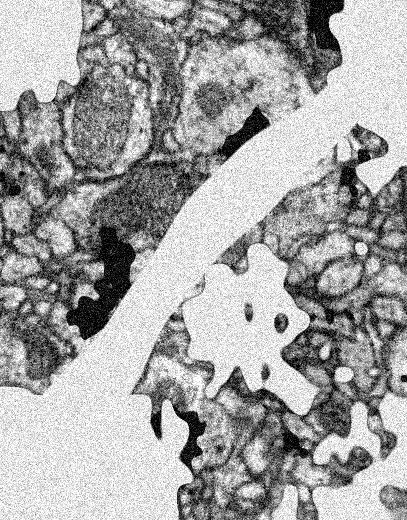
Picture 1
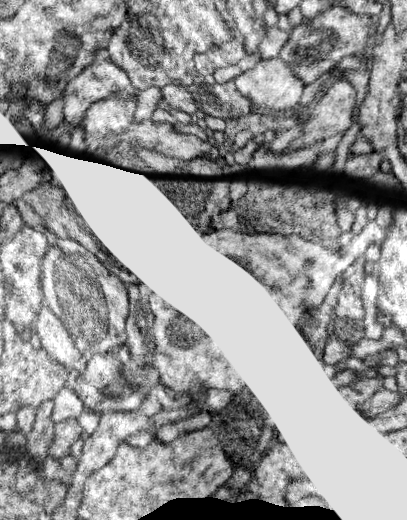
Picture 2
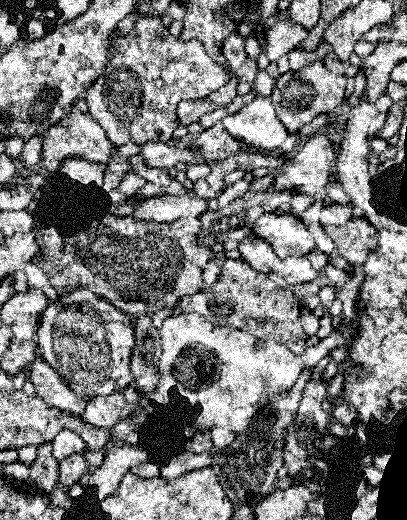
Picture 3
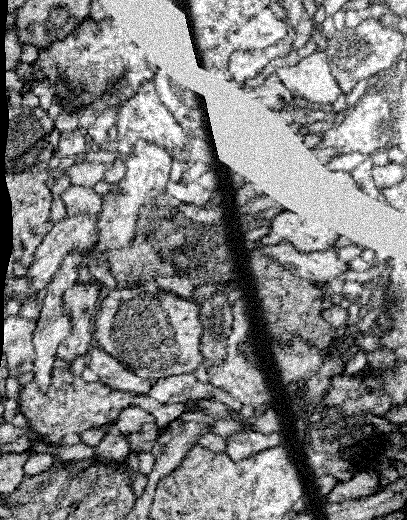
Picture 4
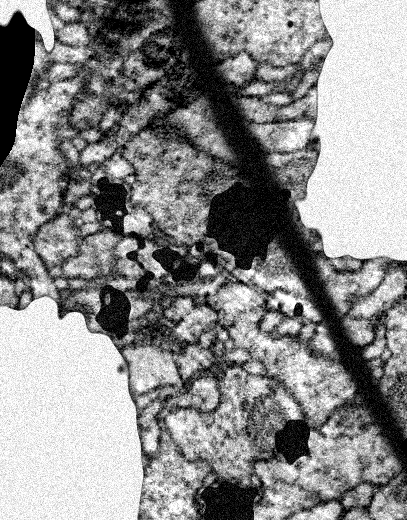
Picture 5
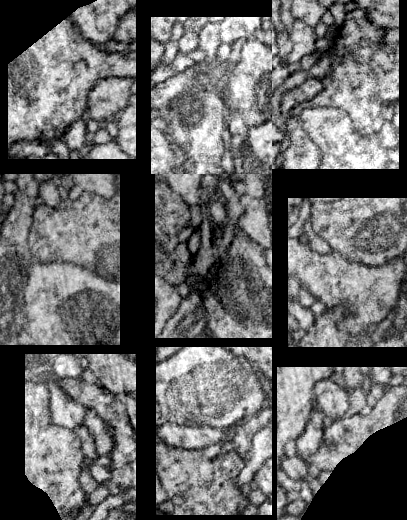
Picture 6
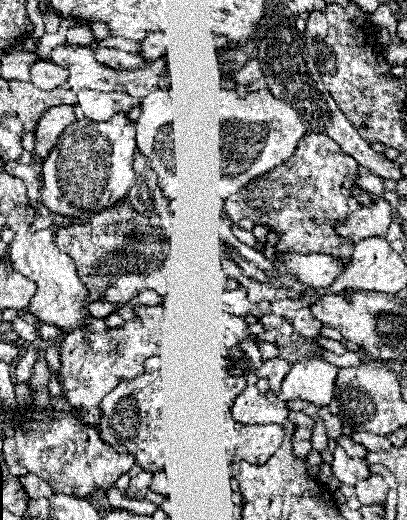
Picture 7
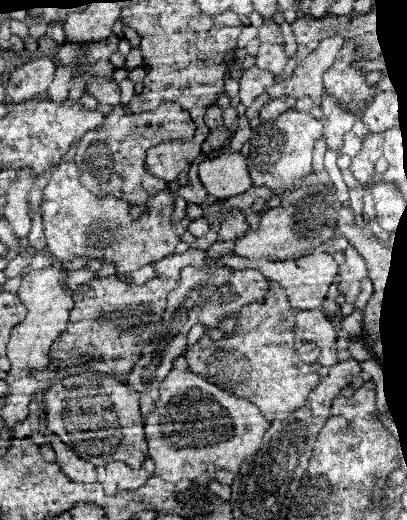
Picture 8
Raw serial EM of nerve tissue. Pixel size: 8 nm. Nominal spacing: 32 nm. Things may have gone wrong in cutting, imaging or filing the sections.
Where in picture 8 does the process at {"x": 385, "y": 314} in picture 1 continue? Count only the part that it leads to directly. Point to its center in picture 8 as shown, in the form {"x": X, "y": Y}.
{"x": 306, "y": 280}

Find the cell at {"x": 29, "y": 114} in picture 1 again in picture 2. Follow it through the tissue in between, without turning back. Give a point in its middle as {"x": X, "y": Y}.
{"x": 20, "y": 260}

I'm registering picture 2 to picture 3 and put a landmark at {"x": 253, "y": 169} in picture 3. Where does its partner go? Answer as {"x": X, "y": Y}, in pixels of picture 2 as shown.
{"x": 263, "y": 132}

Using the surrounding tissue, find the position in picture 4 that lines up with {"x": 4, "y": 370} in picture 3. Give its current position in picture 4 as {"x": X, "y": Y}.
{"x": 59, "y": 361}

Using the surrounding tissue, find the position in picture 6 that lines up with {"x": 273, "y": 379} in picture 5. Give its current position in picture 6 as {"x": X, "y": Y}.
{"x": 344, "y": 259}

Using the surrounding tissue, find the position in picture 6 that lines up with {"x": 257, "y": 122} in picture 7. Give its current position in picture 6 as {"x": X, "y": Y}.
{"x": 58, "y": 315}

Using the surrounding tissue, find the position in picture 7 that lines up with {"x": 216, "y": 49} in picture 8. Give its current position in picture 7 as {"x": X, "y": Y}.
{"x": 316, "y": 508}

